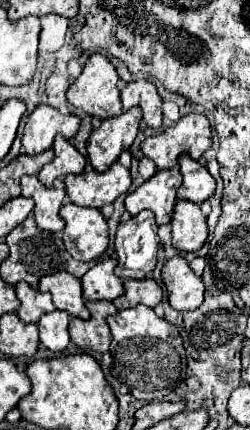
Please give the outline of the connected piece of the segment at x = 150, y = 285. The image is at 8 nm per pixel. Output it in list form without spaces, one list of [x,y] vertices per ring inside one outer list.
[[[151,278],[127,280],[125,282],[125,294],[115,298],[113,304],[119,310],[133,308],[137,304],[145,304],[149,308],[155,308],[161,302],[161,298],[163,298],[163,290],[161,290],[161,286],[155,280],[151,280]]]

